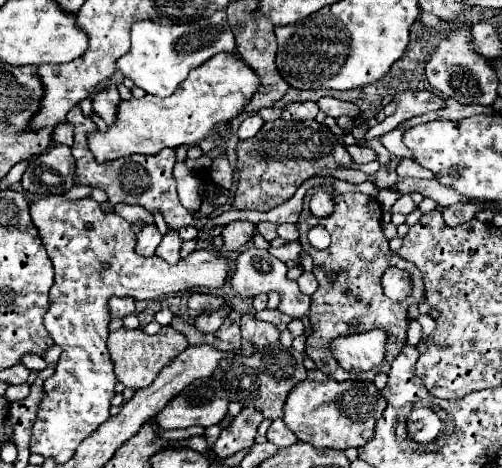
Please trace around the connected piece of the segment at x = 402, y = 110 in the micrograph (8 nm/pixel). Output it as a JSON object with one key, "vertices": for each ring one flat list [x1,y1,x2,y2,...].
{"vertices":[[400,91,392,97,392,101,396,105,396,111,392,115,384,117,384,121,380,121,378,125,370,127,366,133,366,139,382,137,384,133,396,129,406,119,412,119,426,111,436,111,436,109,444,107,442,99,430,91]]}

